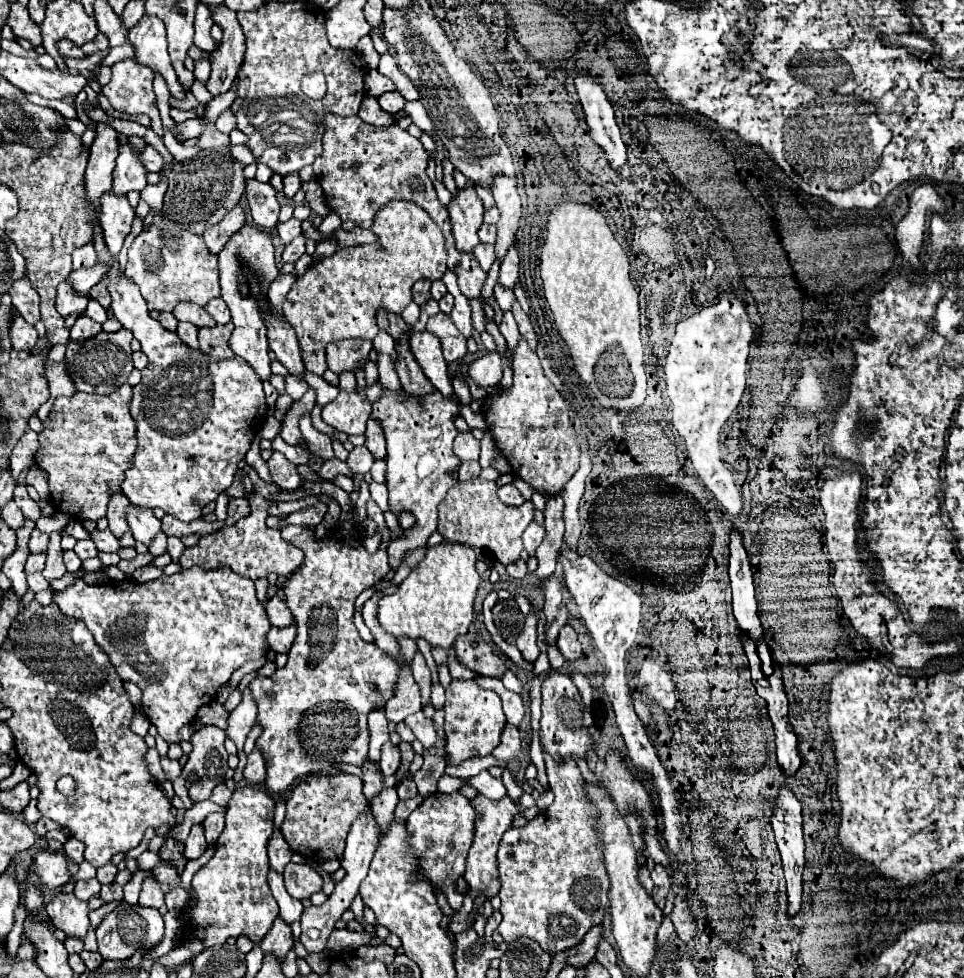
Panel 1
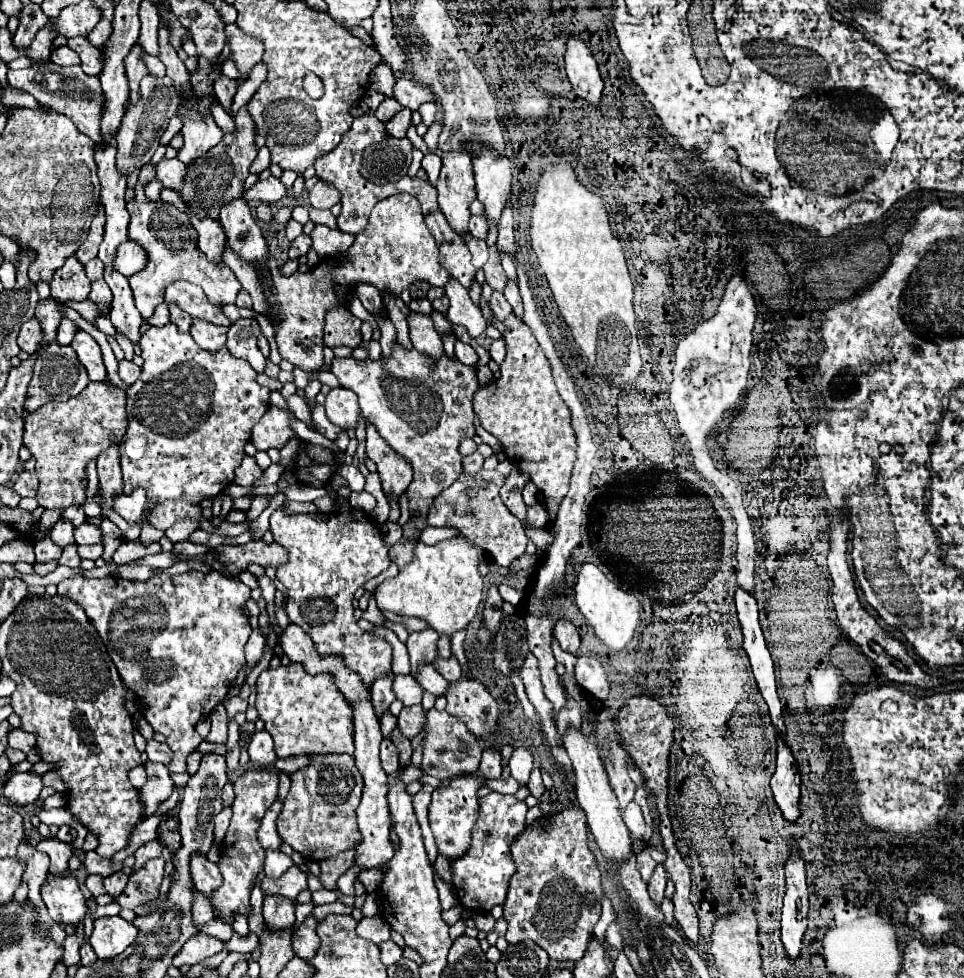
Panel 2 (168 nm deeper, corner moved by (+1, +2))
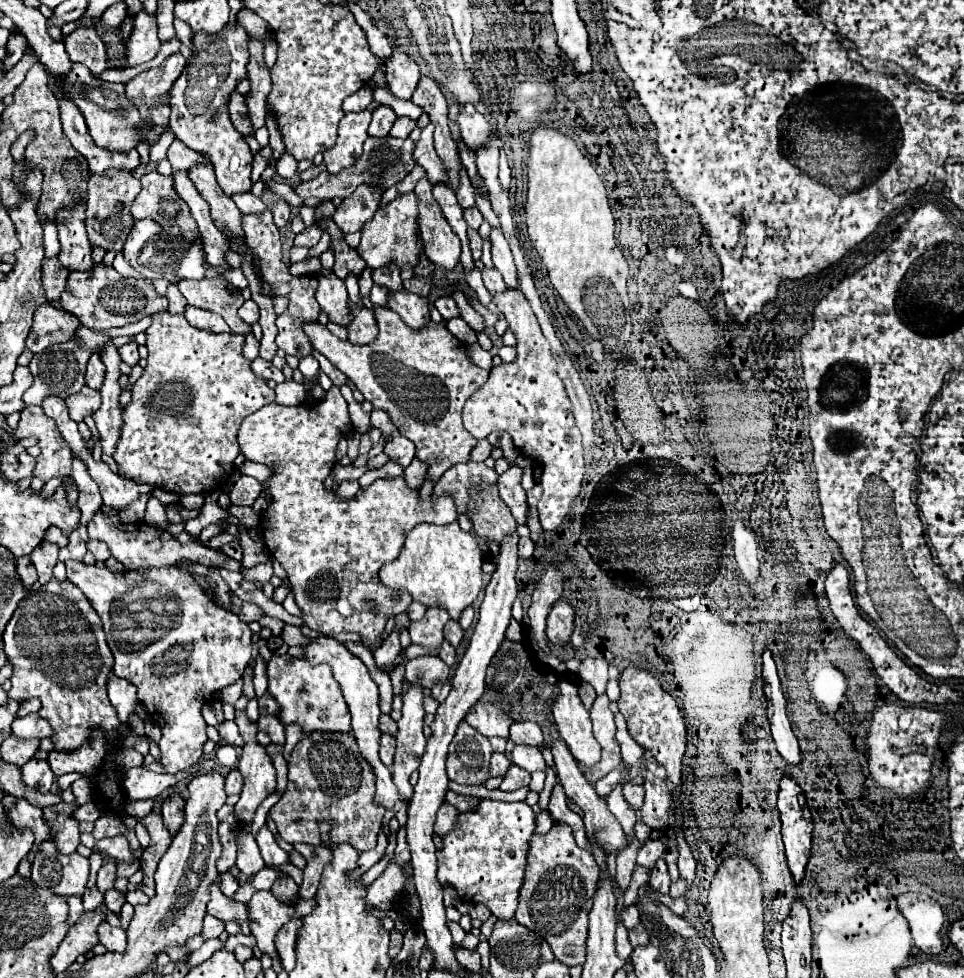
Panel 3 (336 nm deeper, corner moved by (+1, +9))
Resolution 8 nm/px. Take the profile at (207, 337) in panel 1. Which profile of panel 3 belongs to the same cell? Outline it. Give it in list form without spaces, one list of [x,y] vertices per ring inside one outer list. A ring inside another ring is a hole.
[[[187,306],[185,308],[185,318],[191,326],[197,326],[201,330],[211,330],[211,332],[231,332],[229,326],[225,324],[225,320],[213,312],[195,308],[195,306]]]

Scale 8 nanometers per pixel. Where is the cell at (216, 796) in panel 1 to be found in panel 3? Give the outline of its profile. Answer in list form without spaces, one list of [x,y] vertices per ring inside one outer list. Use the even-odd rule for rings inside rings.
[[[233,768],[225,778],[225,790],[227,794],[239,794],[241,788],[243,788],[243,776],[237,768]]]

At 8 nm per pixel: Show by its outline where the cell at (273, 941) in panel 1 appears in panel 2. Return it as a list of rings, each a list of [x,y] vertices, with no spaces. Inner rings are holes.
[[[269,895],[263,901],[263,917],[267,929],[271,931],[291,929],[295,923],[295,905],[291,899],[281,895]]]

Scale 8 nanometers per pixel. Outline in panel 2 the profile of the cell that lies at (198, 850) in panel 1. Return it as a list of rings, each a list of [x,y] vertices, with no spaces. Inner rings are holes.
[[[193,855],[191,859],[191,871],[193,871],[193,883],[199,891],[205,895],[211,895],[213,889],[217,889],[223,881],[219,869],[215,863],[211,863],[205,855]]]

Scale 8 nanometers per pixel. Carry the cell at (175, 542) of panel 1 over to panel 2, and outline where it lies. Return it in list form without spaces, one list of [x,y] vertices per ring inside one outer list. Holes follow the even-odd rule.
[[[185,519],[185,521],[179,521],[179,523],[175,523],[173,527],[169,527],[169,529],[165,531],[165,537],[167,537],[169,541],[173,541],[173,543],[177,543],[177,541],[185,541],[197,527],[199,527],[197,523]]]

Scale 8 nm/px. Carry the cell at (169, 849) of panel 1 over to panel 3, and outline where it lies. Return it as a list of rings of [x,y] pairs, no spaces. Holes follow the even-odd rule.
[[[171,794],[165,802],[163,802],[163,820],[165,820],[165,826],[169,828],[171,834],[175,834],[181,824],[183,824],[183,814],[185,812],[185,800],[179,796],[179,794]]]

